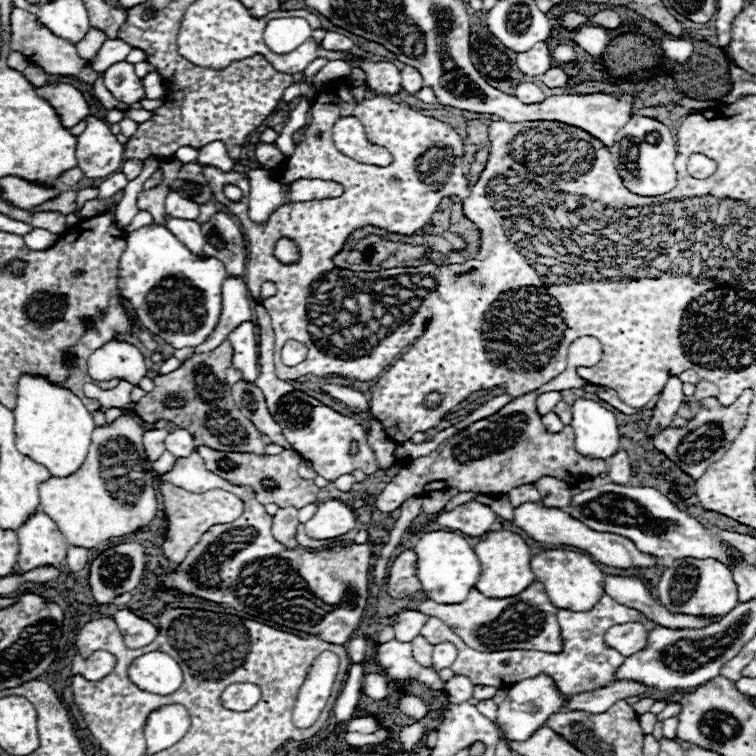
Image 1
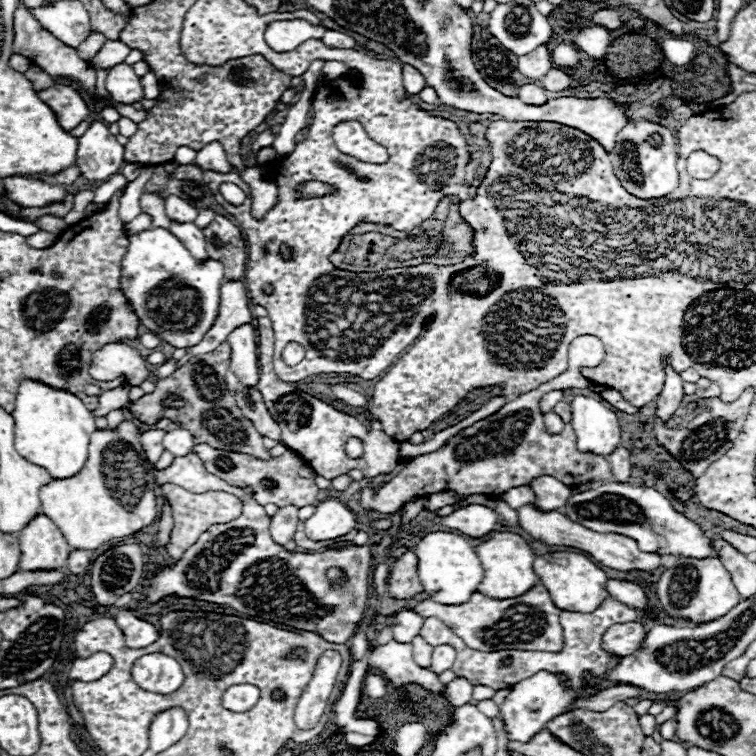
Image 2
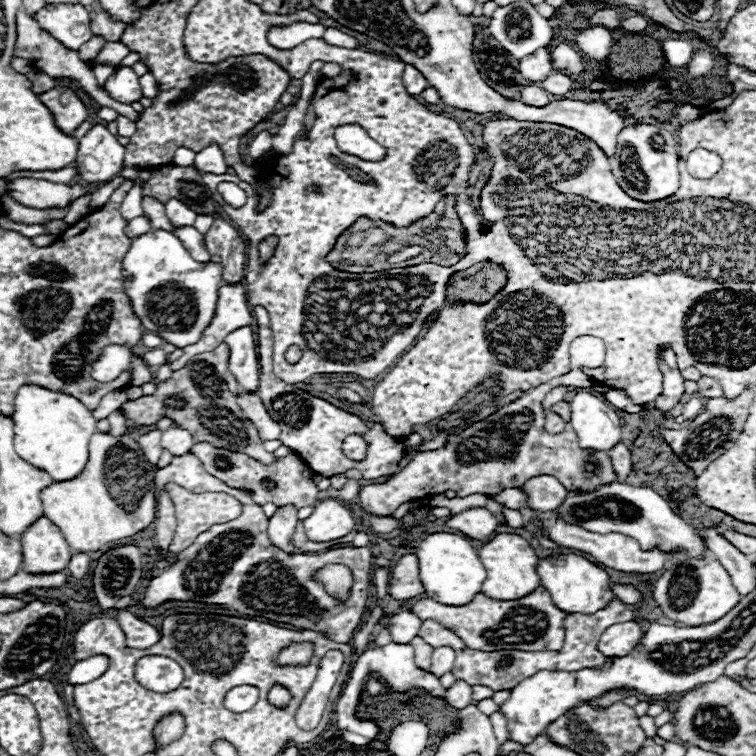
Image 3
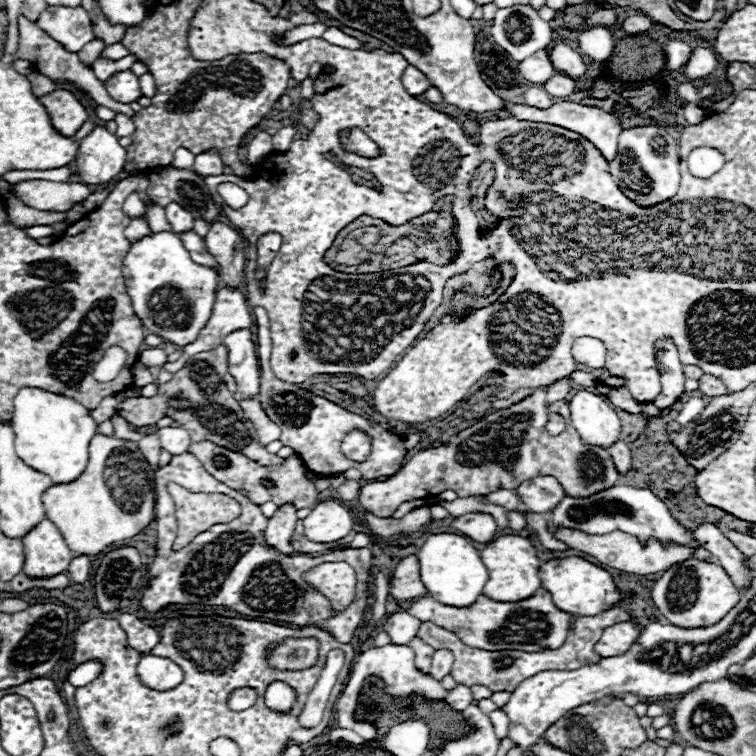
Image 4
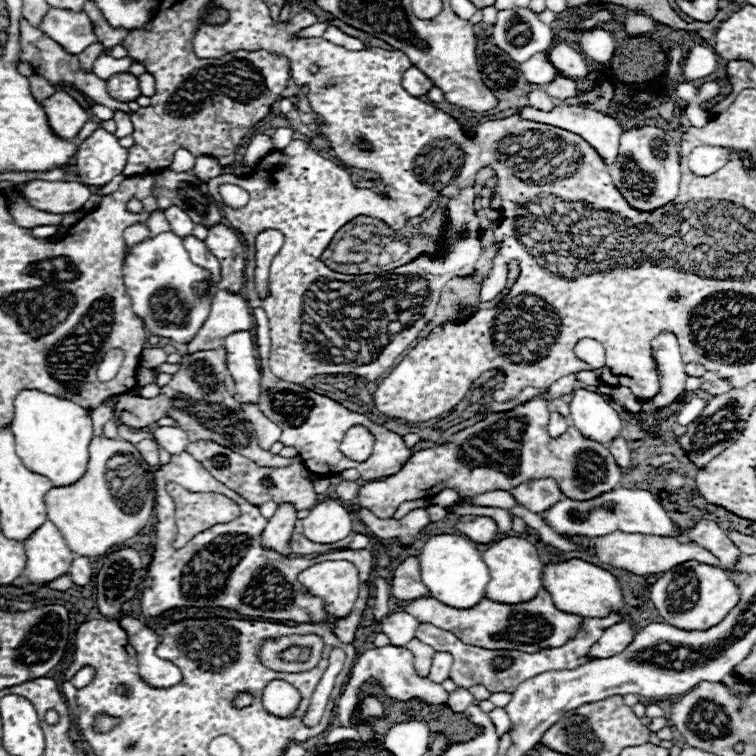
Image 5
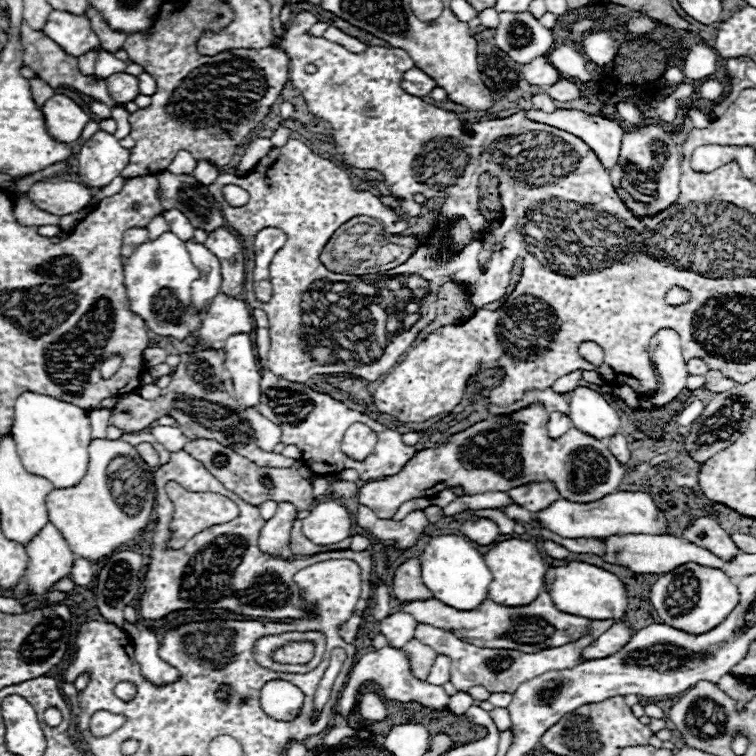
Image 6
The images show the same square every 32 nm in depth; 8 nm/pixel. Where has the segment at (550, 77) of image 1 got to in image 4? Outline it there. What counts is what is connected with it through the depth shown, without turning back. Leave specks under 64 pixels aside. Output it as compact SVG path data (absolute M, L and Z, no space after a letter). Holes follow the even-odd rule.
M556 72L546 84L544 84L544 90L550 94L550 96L556 96L556 98L566 98L570 94L576 92L576 82L560 72Z

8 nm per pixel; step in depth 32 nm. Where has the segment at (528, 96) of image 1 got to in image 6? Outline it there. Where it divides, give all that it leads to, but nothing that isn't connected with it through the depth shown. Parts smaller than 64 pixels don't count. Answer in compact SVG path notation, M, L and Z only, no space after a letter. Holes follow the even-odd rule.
M536 94L534 96L534 108L544 110L546 114L550 114L550 112L556 110L556 102L548 94Z

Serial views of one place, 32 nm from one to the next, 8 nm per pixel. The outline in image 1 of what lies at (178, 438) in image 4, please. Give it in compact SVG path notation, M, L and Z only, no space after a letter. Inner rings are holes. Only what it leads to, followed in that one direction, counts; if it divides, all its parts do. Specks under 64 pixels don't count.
M176 428L174 432L170 432L164 440L164 446L168 452L172 452L176 458L180 456L188 456L194 452L194 438L190 432L186 432L184 428Z

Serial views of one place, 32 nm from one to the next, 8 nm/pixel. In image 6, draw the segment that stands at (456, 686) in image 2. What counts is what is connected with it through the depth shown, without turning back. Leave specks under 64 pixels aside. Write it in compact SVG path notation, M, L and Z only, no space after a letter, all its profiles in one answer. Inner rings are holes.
M458 692L456 696L452 696L450 698L450 712L452 714L456 714L456 716L464 716L466 714L466 710L470 708L474 704L474 700L466 694L466 692Z

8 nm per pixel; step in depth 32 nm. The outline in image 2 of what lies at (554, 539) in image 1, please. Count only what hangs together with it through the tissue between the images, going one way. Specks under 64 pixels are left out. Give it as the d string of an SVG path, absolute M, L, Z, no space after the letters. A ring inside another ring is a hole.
M526 504L522 508L518 508L518 516L520 516L520 526L538 540L546 540L548 544L560 544L560 546L570 546L570 548L578 548L582 552L588 552L596 562L610 566L614 570L622 570L622 572L630 572L630 570L656 570L662 566L662 556L656 552L642 552L636 544L636 540L622 536L622 534L600 534L600 532L592 532L588 528L584 528L582 524L570 522L568 518L564 518L564 514L560 514L558 510L552 512L540 512L534 506Z

